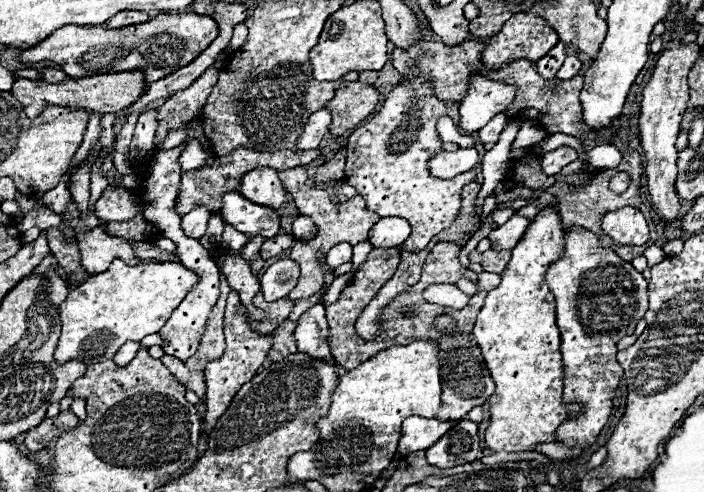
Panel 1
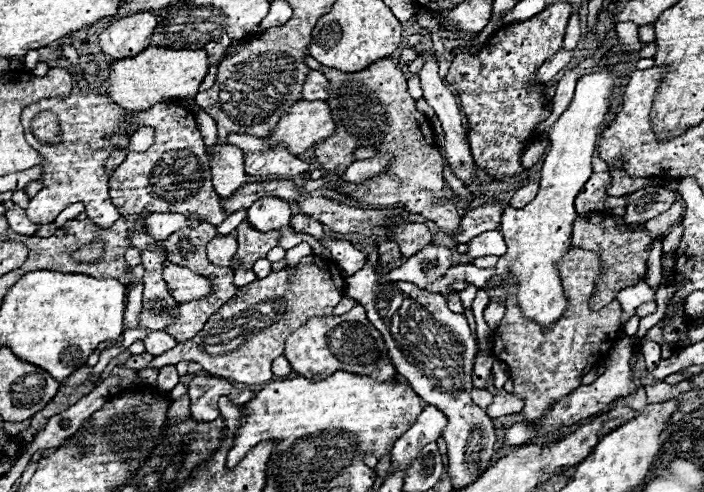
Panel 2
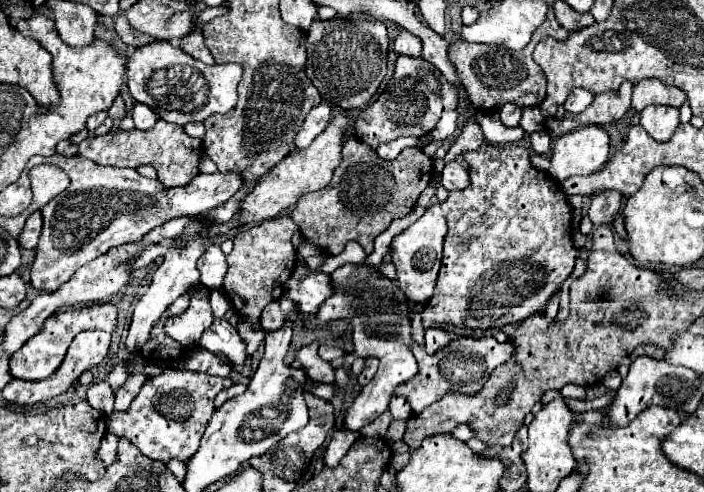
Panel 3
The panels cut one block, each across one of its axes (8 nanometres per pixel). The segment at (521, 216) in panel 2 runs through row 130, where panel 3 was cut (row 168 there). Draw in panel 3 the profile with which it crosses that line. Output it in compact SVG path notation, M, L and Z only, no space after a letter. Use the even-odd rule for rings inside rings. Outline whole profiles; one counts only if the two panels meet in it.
M584 126L556 138L548 174L558 182L576 176L598 172L610 152L610 136L598 126Z

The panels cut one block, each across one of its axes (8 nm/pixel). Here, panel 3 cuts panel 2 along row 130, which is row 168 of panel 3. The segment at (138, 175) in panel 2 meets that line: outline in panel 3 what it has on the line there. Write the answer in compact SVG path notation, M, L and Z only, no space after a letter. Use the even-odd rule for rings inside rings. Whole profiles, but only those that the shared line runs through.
M158 120L154 128L150 130L128 130L122 132L118 128L112 128L104 136L88 136L78 146L78 154L98 162L102 166L114 166L114 168L138 168L140 164L150 164L158 172L158 180L164 184L164 188L176 188L186 186L194 176L200 174L200 156L202 156L202 140L184 136L182 126L168 124L164 120Z

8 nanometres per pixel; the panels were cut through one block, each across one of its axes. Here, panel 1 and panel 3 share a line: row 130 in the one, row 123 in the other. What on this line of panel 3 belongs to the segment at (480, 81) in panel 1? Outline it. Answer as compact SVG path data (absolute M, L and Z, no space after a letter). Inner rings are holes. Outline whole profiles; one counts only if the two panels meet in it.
M470 114L470 118L466 120L464 124L464 130L462 134L456 138L456 142L450 146L450 150L446 152L444 156L444 162L450 162L454 160L454 156L462 154L462 152L468 152L468 150L478 150L484 142L484 136L482 136L482 130L474 118L474 114Z

